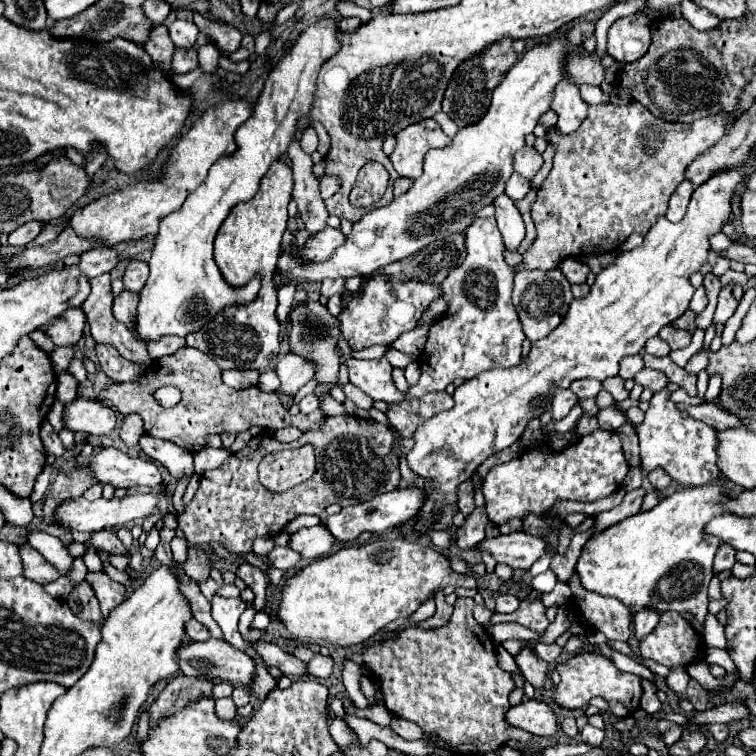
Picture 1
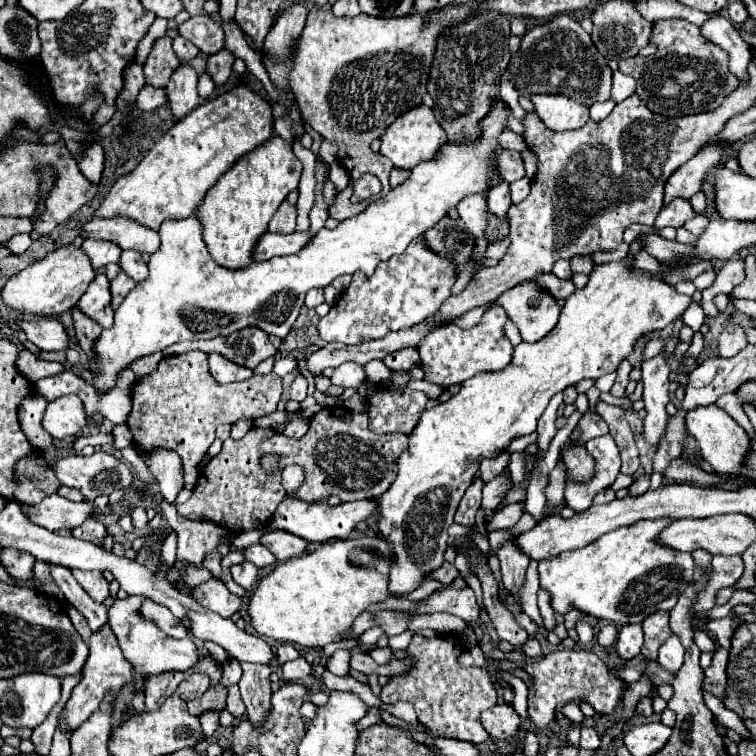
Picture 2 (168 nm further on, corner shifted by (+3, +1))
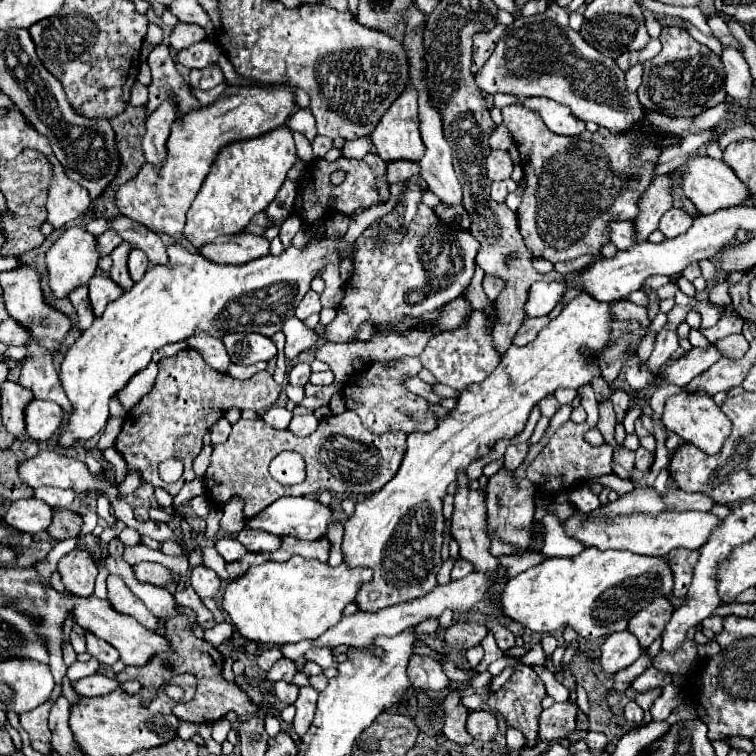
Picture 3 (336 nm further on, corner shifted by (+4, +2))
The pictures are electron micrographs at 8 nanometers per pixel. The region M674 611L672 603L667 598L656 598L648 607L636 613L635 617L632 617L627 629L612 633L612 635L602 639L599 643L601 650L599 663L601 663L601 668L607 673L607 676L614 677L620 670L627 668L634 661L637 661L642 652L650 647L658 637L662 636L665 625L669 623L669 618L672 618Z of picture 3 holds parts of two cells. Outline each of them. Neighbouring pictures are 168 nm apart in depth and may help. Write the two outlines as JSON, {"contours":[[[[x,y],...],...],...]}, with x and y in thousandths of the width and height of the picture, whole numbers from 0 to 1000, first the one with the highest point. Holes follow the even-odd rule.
{"contours":[[[[872,790],[857,803],[841,811],[831,824],[831,835],[841,840],[847,854],[854,860],[870,843],[876,841],[880,827],[889,817],[892,803],[882,791]]],[[[831,835],[810,837],[792,851],[795,866],[792,877],[803,894],[812,896],[820,886],[836,880],[852,862],[841,840]]]]}

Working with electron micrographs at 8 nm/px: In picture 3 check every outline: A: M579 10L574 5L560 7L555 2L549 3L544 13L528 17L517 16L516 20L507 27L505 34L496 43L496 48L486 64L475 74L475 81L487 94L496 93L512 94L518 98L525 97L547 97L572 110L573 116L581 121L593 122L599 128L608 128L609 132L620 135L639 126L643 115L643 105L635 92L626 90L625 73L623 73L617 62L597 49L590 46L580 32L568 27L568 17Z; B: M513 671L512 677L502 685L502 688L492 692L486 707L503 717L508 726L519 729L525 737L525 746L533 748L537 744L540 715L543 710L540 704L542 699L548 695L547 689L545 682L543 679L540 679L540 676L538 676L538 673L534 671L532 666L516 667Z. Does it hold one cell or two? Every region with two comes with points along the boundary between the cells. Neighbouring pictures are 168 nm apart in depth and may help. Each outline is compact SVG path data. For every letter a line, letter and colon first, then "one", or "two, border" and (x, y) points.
A: one
B: one

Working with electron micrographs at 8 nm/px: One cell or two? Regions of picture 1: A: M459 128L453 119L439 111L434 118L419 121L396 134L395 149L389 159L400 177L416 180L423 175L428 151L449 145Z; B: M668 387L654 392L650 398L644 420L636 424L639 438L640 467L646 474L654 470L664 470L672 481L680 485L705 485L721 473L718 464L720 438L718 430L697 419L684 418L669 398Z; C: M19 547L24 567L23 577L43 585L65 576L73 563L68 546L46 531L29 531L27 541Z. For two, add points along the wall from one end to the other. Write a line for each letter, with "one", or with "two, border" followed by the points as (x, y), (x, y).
A: two, border (432, 118), (441, 128), (450, 138)
B: one
C: two, border (26, 543), (35, 548), (61, 575)

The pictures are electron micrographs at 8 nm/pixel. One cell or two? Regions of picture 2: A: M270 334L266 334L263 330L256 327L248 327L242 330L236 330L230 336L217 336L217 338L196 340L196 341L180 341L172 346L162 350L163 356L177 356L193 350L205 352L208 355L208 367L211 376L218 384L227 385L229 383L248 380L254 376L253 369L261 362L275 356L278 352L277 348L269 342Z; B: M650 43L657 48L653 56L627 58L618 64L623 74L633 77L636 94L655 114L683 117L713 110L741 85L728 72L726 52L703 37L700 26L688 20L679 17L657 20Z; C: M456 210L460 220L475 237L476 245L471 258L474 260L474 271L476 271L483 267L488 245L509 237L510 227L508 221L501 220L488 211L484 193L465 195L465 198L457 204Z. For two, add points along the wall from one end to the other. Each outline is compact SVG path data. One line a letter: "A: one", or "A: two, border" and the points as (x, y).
A: two, border (207, 354), (211, 351), (216, 351), (252, 370)
B: one
C: two, border (488, 211), (483, 231), (484, 239), (488, 244)

